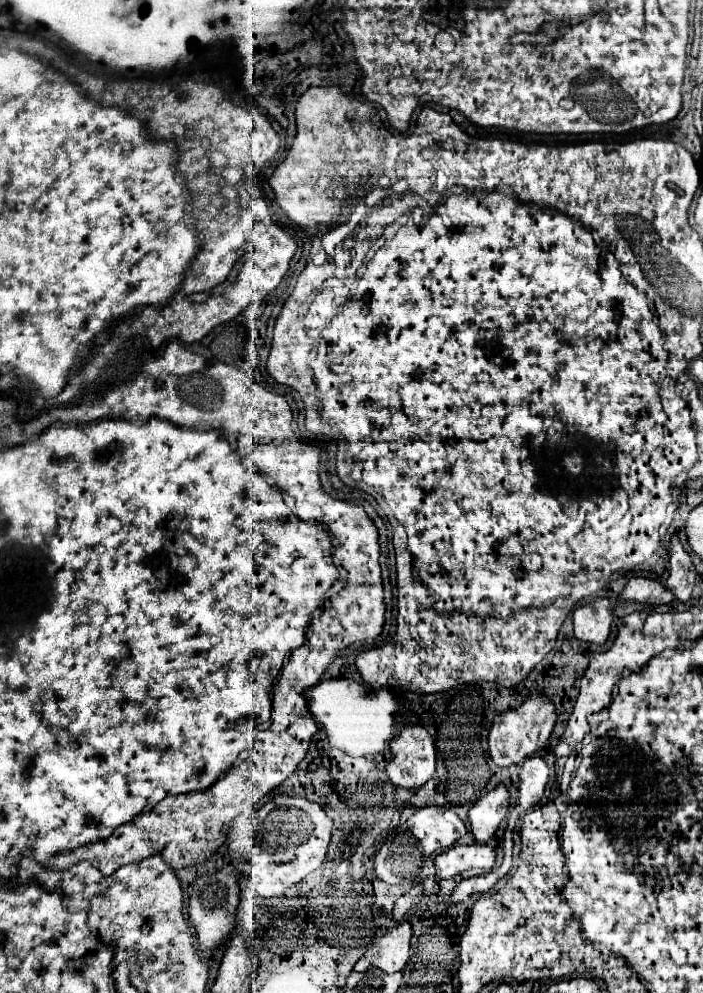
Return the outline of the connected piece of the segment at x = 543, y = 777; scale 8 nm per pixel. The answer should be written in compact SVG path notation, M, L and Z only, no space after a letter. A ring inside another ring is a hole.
M543 758L525 760L525 764L521 766L521 772L519 772L519 784L517 784L519 794L517 794L517 802L511 810L507 830L513 830L515 820L519 820L521 814L531 810L543 798L547 780L549 780L549 768Z

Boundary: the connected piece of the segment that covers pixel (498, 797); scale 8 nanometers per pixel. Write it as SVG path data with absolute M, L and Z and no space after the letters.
M501 784L469 808L469 826L477 844L487 844L509 810L509 790Z

